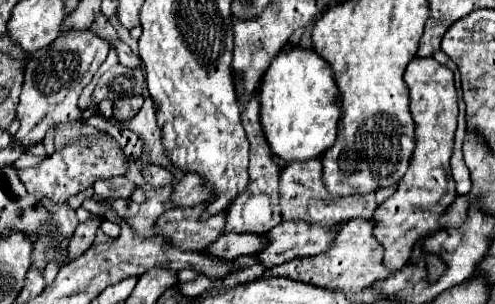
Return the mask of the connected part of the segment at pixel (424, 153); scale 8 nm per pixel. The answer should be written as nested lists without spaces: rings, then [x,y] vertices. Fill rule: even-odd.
[[[415,57],[407,65],[405,83],[411,93],[417,147],[397,191],[383,201],[373,215],[373,235],[385,249],[383,265],[389,273],[401,271],[403,265],[407,265],[415,241],[431,235],[439,227],[443,211],[457,199],[455,179],[449,167],[453,135],[457,129],[457,91],[453,85],[453,73],[445,65],[439,65],[433,57]]]

